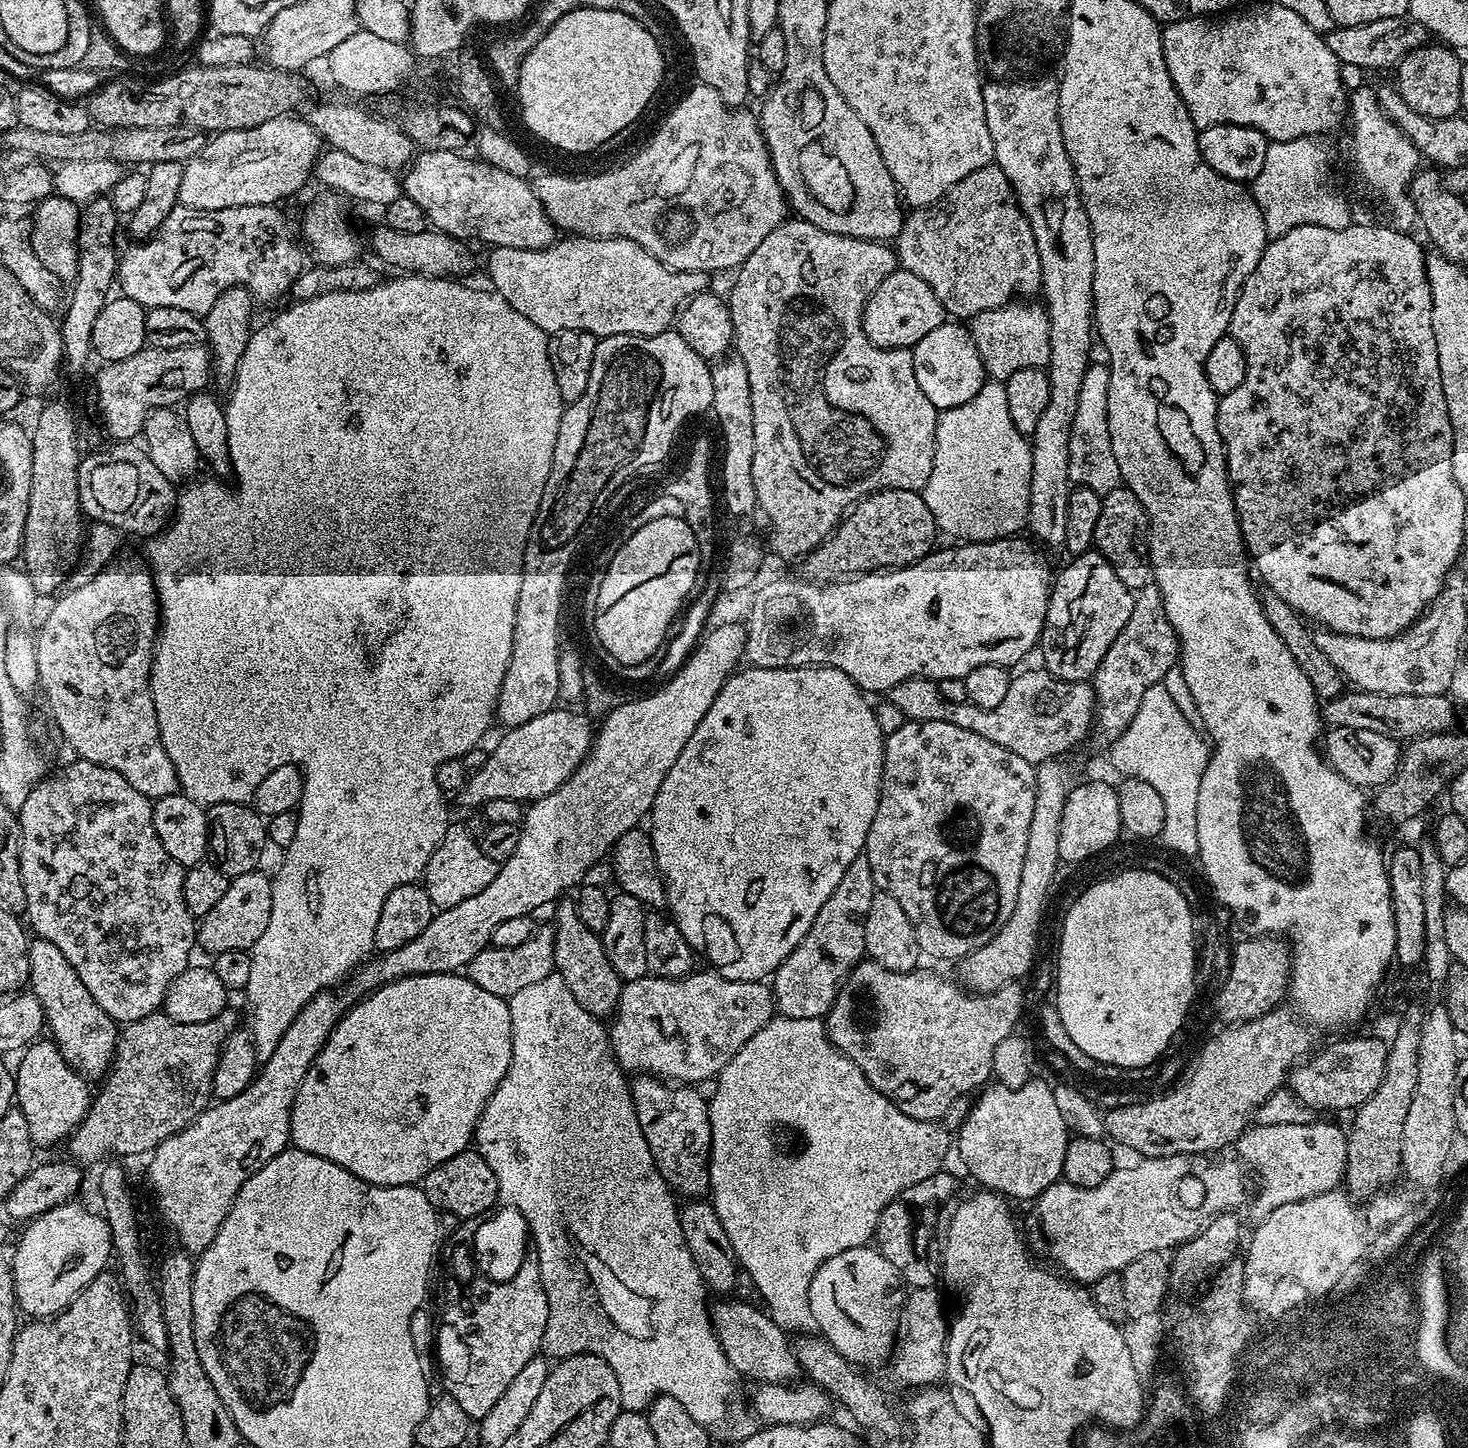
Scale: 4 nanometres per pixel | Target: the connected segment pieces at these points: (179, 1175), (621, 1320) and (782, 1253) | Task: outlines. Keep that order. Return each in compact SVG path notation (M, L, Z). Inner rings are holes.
M325 990L310 1002L290 1022L286 1034L278 1042L274 1054L259 1065L256 1079L242 1094L229 1100L213 1103L201 1112L200 1117L187 1124L178 1134L166 1138L154 1149L152 1161L148 1164L148 1184L156 1195L156 1208L162 1219L168 1223L168 1228L176 1232L176 1240L181 1249L188 1254L205 1252L214 1242L214 1234L222 1226L238 1190L250 1179L255 1172L270 1158L283 1152L290 1144L290 1118L292 1117L292 1103L298 1094L298 1086L302 1078L306 1078L306 1070L314 1062L314 1058L328 1041L328 1035L336 1028L336 1023L346 1011L346 1003L337 993Z
M558 974L542 978L542 982L534 982L518 990L518 994L507 997L512 1023L512 1057L510 1066L498 1086L498 1090L486 1102L476 1123L474 1137L475 1151L494 1170L494 1178L498 1182L499 1199L505 1205L516 1207L528 1223L531 1243L536 1248L536 1260L540 1263L538 1278L546 1290L548 1317L546 1318L546 1334L544 1335L545 1357L553 1361L565 1360L568 1356L578 1354L594 1354L602 1358L614 1370L614 1378L618 1378L620 1406L626 1412L644 1412L648 1405L658 1396L678 1398L703 1428L715 1430L728 1424L728 1399L732 1396L732 1383L738 1380L732 1366L712 1328L710 1300L706 1295L704 1280L698 1274L698 1266L694 1266L694 1258L690 1258L690 1246L686 1246L686 1238L682 1238L682 1226L678 1211L677 1197L662 1174L654 1166L654 1158L650 1154L650 1146L646 1146L646 1138L642 1138L642 1126L638 1126L638 1114L634 1110L632 1090L625 1073L616 1062L610 1047L609 1033L599 1019L588 1012L570 994L570 986Z
M777 1015L766 1026L762 1026L762 1030L758 1030L758 1034L754 1034L754 1038L750 1038L750 1042L746 1042L743 1046L732 1055L730 1062L726 1062L726 1066L720 1072L720 1075L715 1077L714 1085L716 1089L713 1090L712 1096L708 1100L708 1117L710 1118L710 1130L712 1131L712 1149L708 1155L708 1183L710 1185L710 1203L712 1209L718 1214L718 1218L722 1222L722 1230L726 1230L726 1238L730 1238L730 1246L734 1246L734 1254L736 1255L739 1267L746 1275L752 1279L754 1287L760 1291L760 1296L763 1307L766 1309L769 1316L771 1316L777 1326L784 1329L789 1334L808 1334L813 1331L814 1325L812 1323L812 1315L810 1314L810 1302L808 1295L810 1294L810 1282L814 1278L814 1274L818 1270L818 1266L822 1266L822 1262L826 1262L834 1254L845 1252L851 1248L863 1248L875 1237L876 1223L882 1214L884 1207L896 1199L910 1186L914 1186L918 1182L922 1182L926 1178L933 1176L935 1172L941 1171L945 1167L944 1155L947 1154L948 1148L950 1152L950 1132L943 1128L943 1123L935 1120L915 1120L906 1114L902 1114L902 1110L898 1110L898 1106L892 1100L887 1100L878 1090L874 1090L874 1086L870 1086L870 1082L866 1078L866 1074L862 1074L862 1070L850 1058L846 1058L846 1054L842 1054L832 1044L831 1038L828 1036L828 1029L823 1019L815 1020L814 1018L790 1018L789 1016ZM772 1128L793 1128L794 1131L800 1132L800 1136L804 1139L804 1149L801 1150L797 1156L787 1156L784 1152L776 1152L776 1140L772 1137Z

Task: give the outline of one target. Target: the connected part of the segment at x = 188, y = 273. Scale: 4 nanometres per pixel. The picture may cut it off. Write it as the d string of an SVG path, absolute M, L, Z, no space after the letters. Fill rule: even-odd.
M179 203L176 205L174 210L170 210L170 218L166 218L166 222L162 222L162 226L158 231L153 234L153 236L149 236L148 239L142 240L136 243L133 243L131 246L133 248L123 249L122 255L119 257L119 267L118 267L118 284L124 287L126 290L126 295L130 297L134 302L138 302L139 304L144 305L145 309L157 308L158 306L174 306L178 310L190 310L191 312L197 314L203 314L210 310L210 306L214 306L214 302L218 302L218 294L222 294L222 290L226 290L227 288L233 288L234 286L238 286L239 284L243 284L245 288L248 289L252 294L253 301L260 302L260 300L280 300L283 296L287 297L289 293L291 293L292 287L294 286L294 282L305 270L306 261L304 261L304 256L306 260L306 252L302 247L301 241L298 239L296 241L296 236L292 233L292 228L288 225L288 220L284 217L283 207L274 205L274 204L259 204L258 206L234 206L233 208L227 208L226 210L194 210L190 206L186 206L185 204Z

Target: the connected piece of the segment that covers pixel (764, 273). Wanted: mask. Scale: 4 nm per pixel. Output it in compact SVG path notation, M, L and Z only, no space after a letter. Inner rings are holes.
M786 218L766 238L762 238L758 250L750 254L739 268L735 269L736 281L732 293L727 293L728 309L732 319L732 338L735 355L746 362L746 375L750 378L750 406L754 406L754 490L759 511L764 511L772 529L768 532L767 543L784 560L807 557L809 552L835 532L852 505L863 500L871 492L881 492L887 488L920 492L930 478L934 466L936 449L936 418L938 410L922 394L918 378L914 378L912 353L906 348L879 348L866 338L864 333L864 307L870 294L890 275L897 271L898 261L895 251L887 243L878 240L859 240L826 230L818 230L810 222L799 218Z

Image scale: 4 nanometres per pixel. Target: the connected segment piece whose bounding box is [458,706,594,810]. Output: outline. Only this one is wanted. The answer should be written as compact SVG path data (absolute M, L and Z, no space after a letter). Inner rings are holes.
M557 706L549 712L538 714L538 718L530 718L530 722L509 727L508 732L488 753L486 763L479 770L467 777L467 783L458 793L458 799L465 804L466 809L476 810L490 798L510 798L521 802L541 800L546 794L554 794L578 770L581 762L588 757L588 749L594 739L594 724L583 711L571 712L571 707Z

